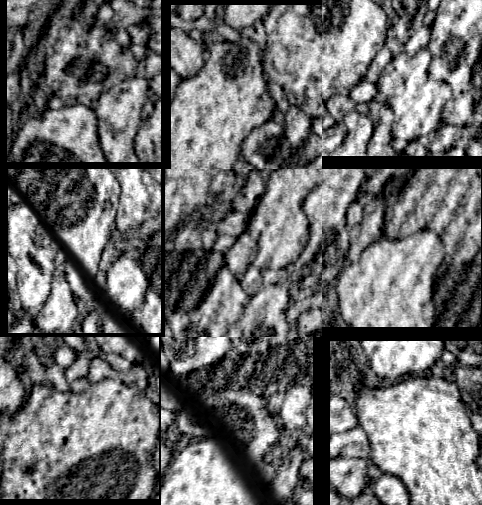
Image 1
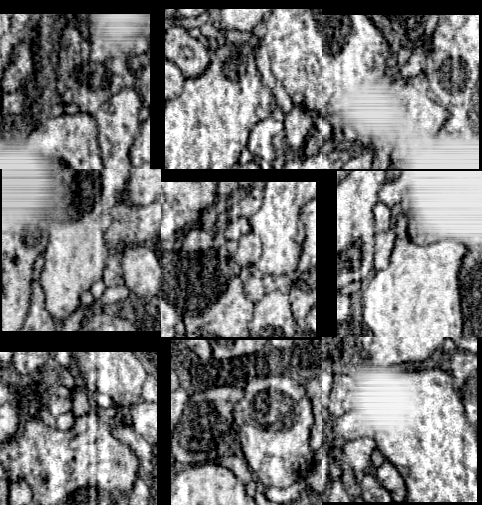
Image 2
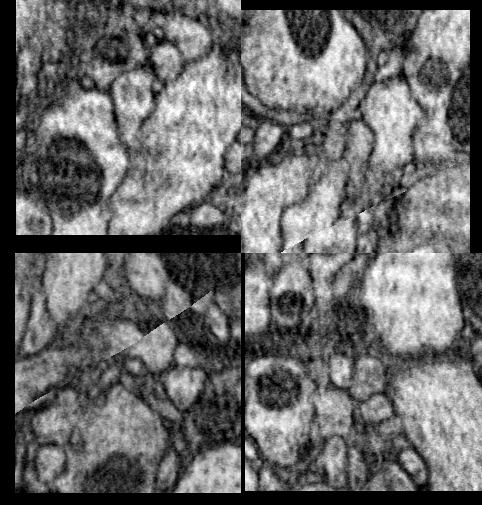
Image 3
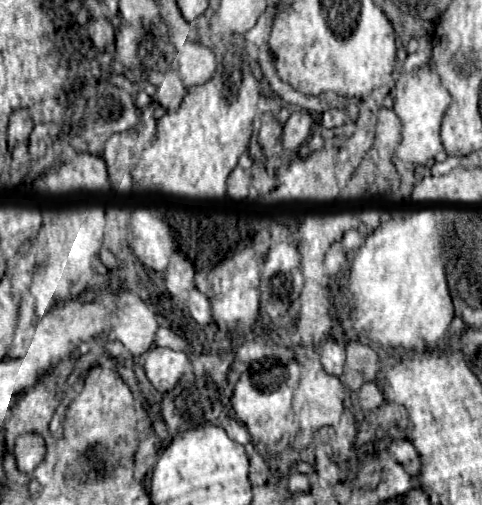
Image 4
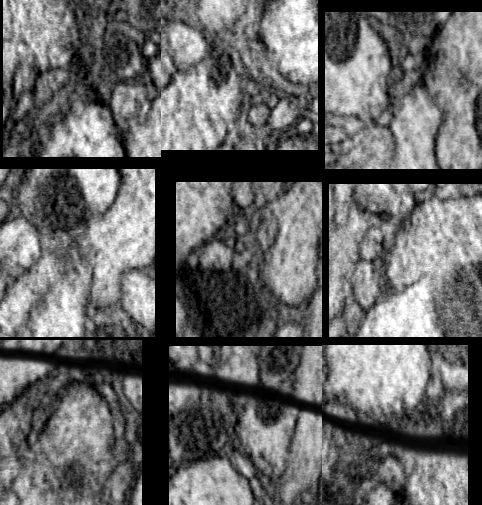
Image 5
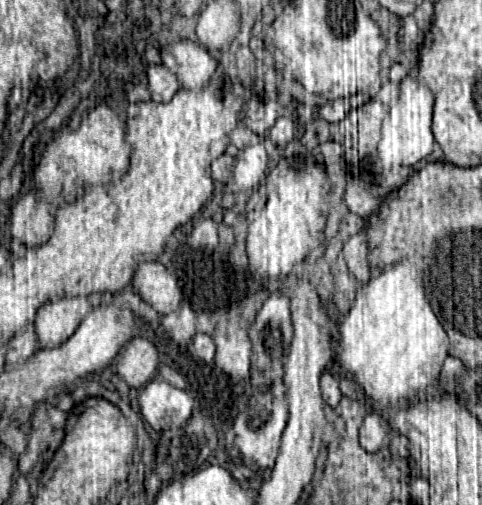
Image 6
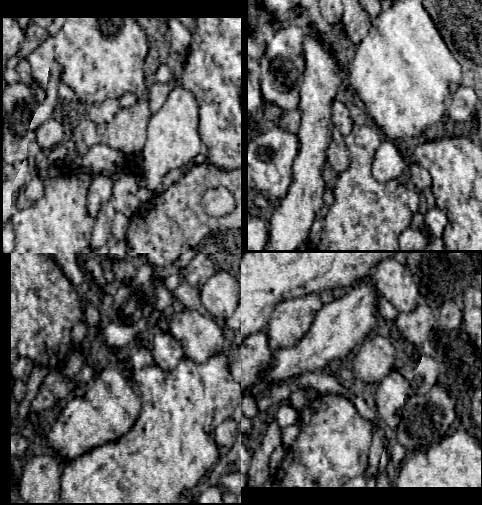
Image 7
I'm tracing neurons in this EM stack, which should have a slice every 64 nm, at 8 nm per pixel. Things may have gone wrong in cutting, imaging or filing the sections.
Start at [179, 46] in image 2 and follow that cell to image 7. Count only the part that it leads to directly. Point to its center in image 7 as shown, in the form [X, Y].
[201, 339]

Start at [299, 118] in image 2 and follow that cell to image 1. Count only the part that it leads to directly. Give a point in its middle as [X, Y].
[298, 127]

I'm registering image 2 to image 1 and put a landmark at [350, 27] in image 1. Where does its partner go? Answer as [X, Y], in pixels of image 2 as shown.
[352, 49]

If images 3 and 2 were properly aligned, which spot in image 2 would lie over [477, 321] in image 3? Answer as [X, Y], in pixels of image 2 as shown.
[457, 338]

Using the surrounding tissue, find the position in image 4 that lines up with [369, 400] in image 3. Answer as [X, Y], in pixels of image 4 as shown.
[359, 388]

